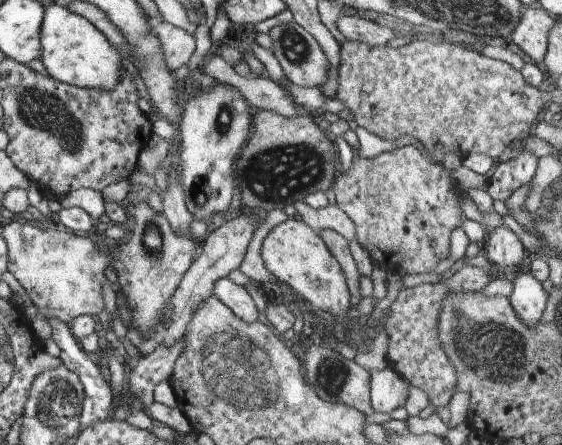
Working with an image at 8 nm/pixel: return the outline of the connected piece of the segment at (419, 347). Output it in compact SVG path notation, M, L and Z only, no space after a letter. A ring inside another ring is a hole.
M467 265L440 282L401 288L388 307L386 321L383 324L387 335L385 354L387 365L409 385L423 391L428 397L431 409L437 410L438 407L448 406L450 397L456 392L456 369L446 359L436 331L440 301L448 293L479 292L489 281L491 279L483 268Z

